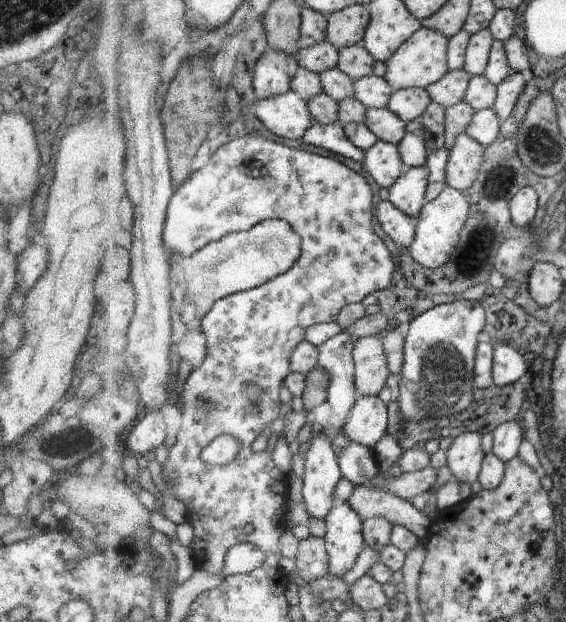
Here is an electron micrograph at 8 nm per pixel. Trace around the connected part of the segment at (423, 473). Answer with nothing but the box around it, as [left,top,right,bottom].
[373,464,439,499]

